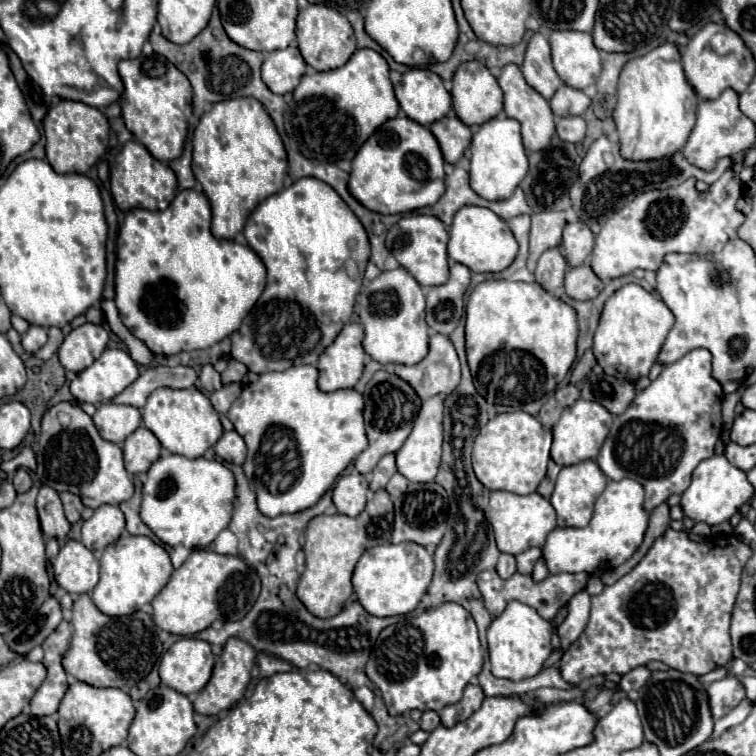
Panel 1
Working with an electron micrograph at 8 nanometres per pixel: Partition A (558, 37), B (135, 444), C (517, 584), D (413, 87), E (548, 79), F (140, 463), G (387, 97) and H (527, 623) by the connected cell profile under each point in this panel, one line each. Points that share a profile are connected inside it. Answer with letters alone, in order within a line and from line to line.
A
B F
C
D
E
G
H

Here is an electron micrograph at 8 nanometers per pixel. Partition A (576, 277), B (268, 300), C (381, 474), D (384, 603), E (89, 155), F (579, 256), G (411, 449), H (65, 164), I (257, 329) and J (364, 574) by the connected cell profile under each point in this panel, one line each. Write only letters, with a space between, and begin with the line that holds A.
A
B I
C
D J
E H
F
G

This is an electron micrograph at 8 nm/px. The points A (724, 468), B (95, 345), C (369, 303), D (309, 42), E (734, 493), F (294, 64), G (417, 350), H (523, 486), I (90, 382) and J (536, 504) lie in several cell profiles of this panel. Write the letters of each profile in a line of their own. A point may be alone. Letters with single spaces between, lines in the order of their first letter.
A E
B
C G
D
F
H
I
J

